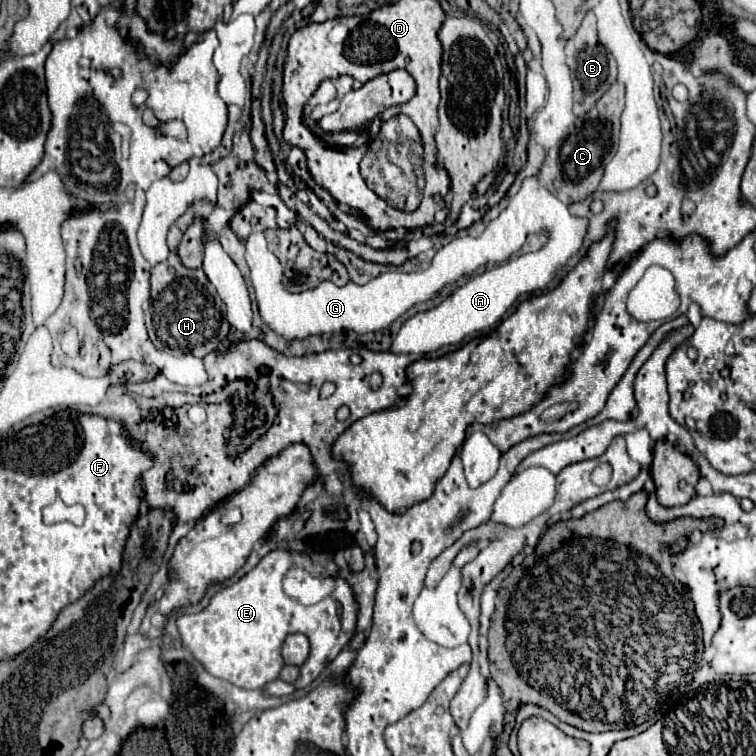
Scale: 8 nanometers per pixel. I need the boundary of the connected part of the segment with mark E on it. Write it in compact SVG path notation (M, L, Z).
M273 551L269 553L247 577L243 577L239 583L221 589L219 593L213 595L209 607L201 613L195 615L181 615L177 619L177 627L183 639L183 645L195 655L195 659L215 677L221 677L225 681L231 681L237 687L243 689L261 689L267 683L275 681L279 677L279 671L283 667L283 657L281 657L281 645L283 639L289 633L303 633L311 641L311 649L319 651L319 673L339 655L339 651L349 643L349 639L355 633L355 617L357 617L357 605L353 591L349 585L341 579L335 583L335 589L329 597L315 605L303 605L297 599L289 597L283 591L283 577L289 567L309 567L311 555L303 553L289 553L289 551Z

